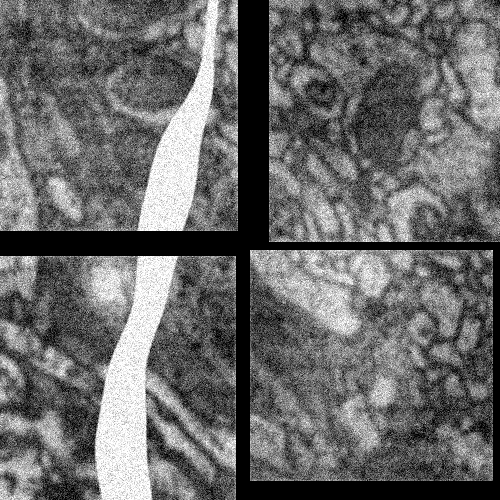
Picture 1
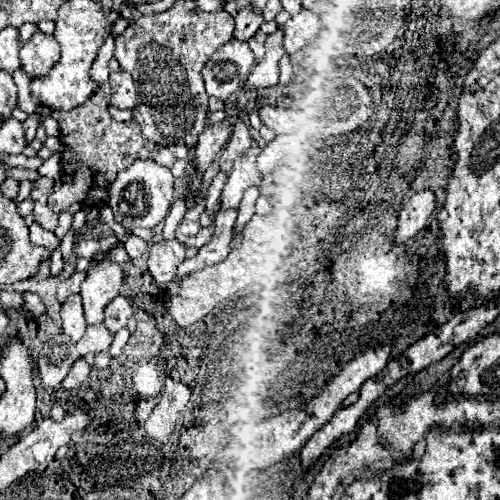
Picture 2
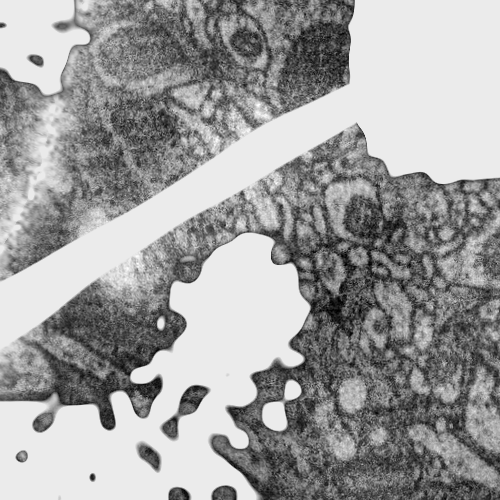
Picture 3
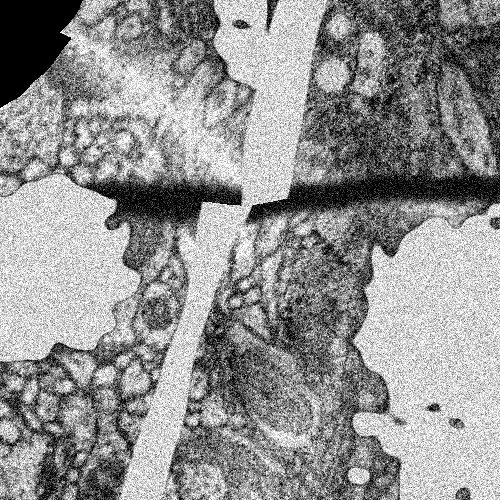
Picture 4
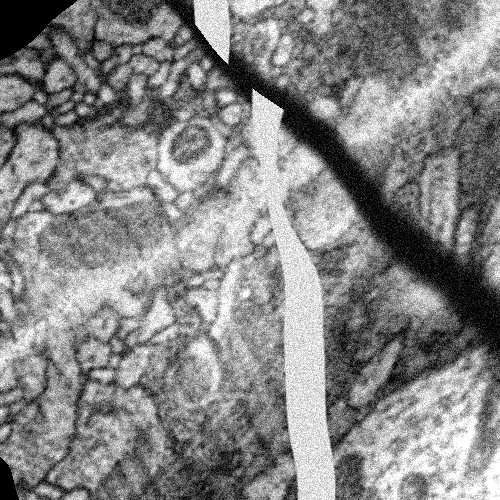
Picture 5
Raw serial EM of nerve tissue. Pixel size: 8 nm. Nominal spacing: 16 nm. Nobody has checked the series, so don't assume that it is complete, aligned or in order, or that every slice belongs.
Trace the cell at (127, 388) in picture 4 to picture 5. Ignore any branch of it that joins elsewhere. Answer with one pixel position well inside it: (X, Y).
(105, 325)

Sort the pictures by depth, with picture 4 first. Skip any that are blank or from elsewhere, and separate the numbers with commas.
4, 3, 1, 2, 5

